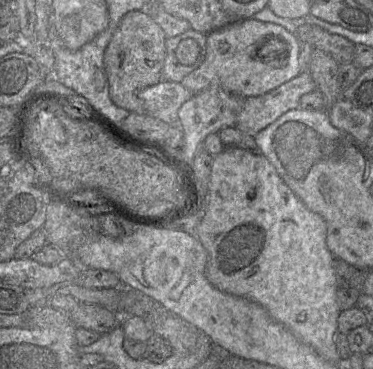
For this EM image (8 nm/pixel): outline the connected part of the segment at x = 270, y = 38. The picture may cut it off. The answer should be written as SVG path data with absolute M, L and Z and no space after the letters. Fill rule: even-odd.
M254 18L244 19L208 33L203 63L185 76L180 83L192 94L196 94L209 86L219 86L226 92L244 98L260 96L300 74L299 53L300 41L294 33L275 23L261 22ZM264 47L269 50L269 54L262 55L260 51Z

